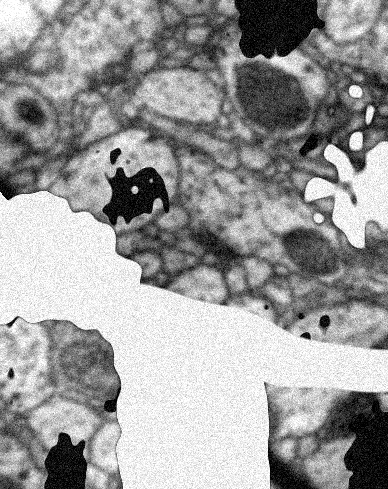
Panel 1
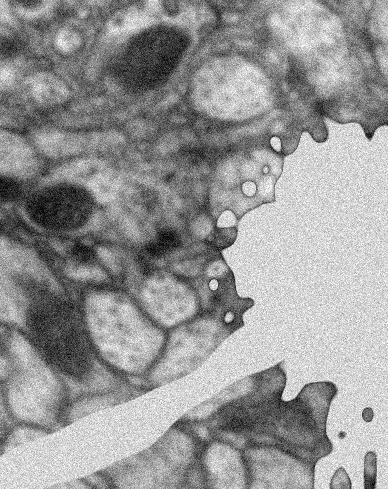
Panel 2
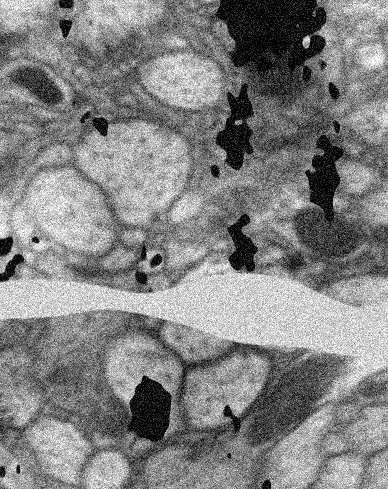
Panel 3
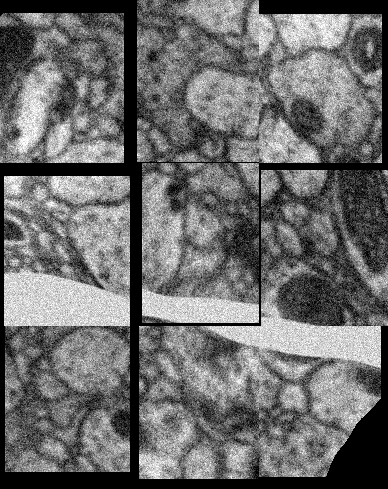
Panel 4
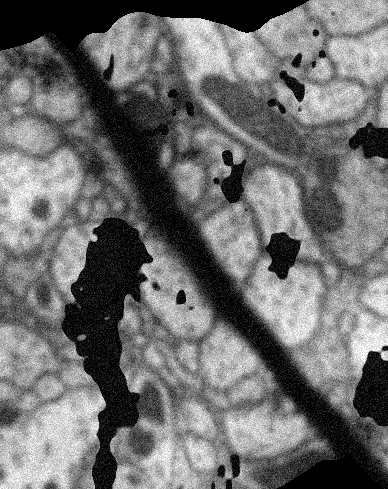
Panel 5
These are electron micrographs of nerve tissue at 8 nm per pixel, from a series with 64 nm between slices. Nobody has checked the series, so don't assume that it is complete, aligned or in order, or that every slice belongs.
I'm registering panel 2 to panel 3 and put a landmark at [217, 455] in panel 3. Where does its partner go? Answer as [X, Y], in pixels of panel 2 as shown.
[108, 390]

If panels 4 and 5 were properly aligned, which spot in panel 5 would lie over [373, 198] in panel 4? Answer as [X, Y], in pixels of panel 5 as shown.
[274, 117]

